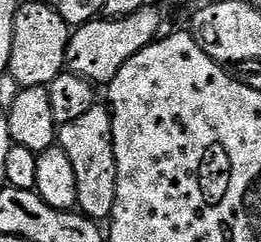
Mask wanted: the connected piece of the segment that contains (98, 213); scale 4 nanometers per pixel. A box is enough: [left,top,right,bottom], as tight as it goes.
[59,105,117,221]

